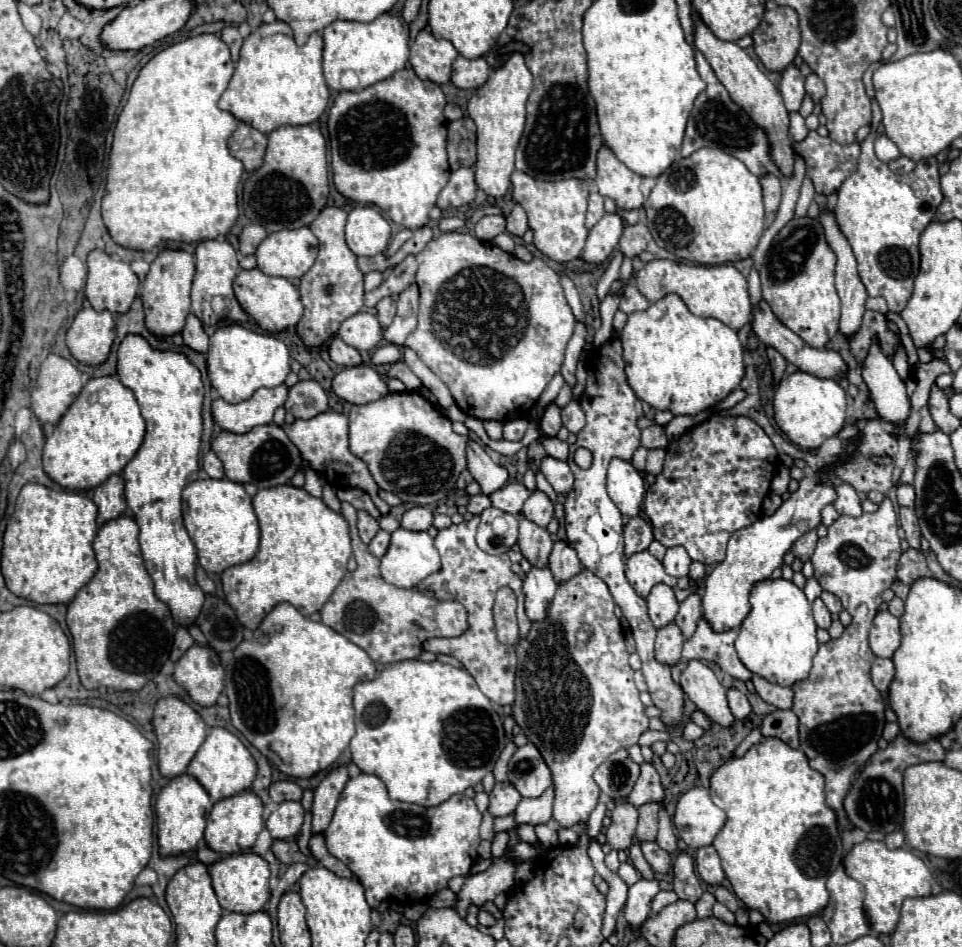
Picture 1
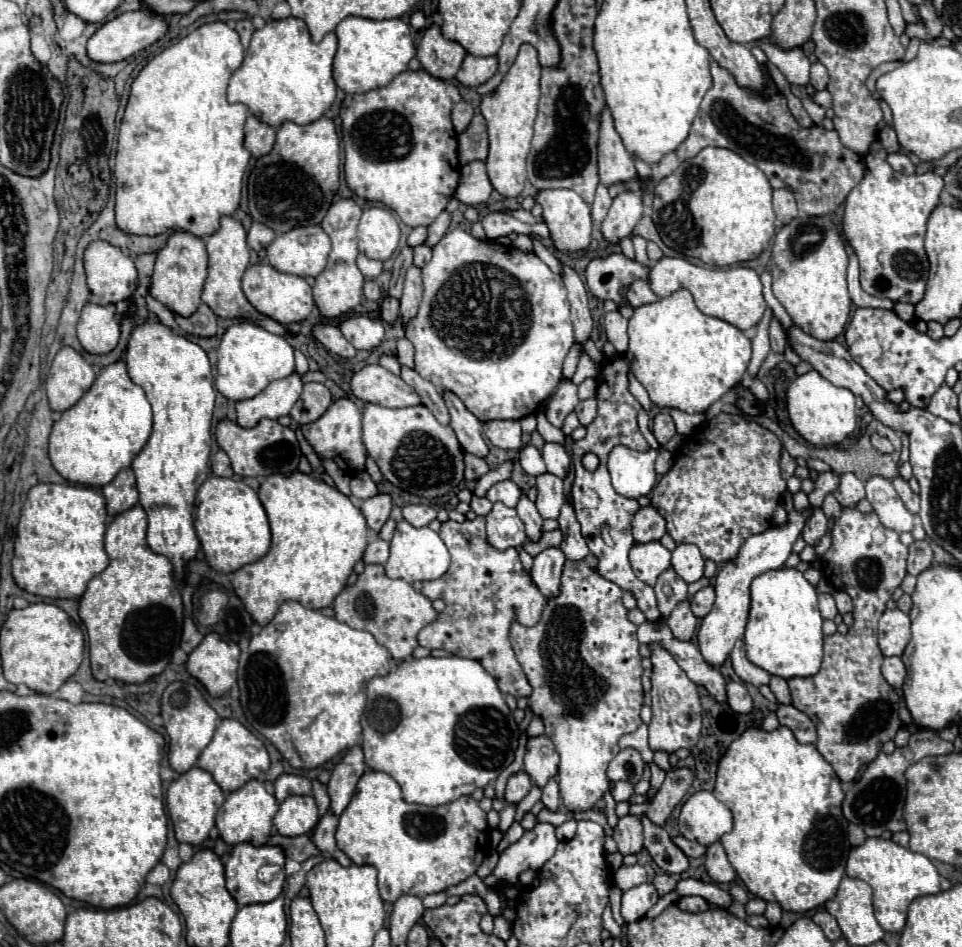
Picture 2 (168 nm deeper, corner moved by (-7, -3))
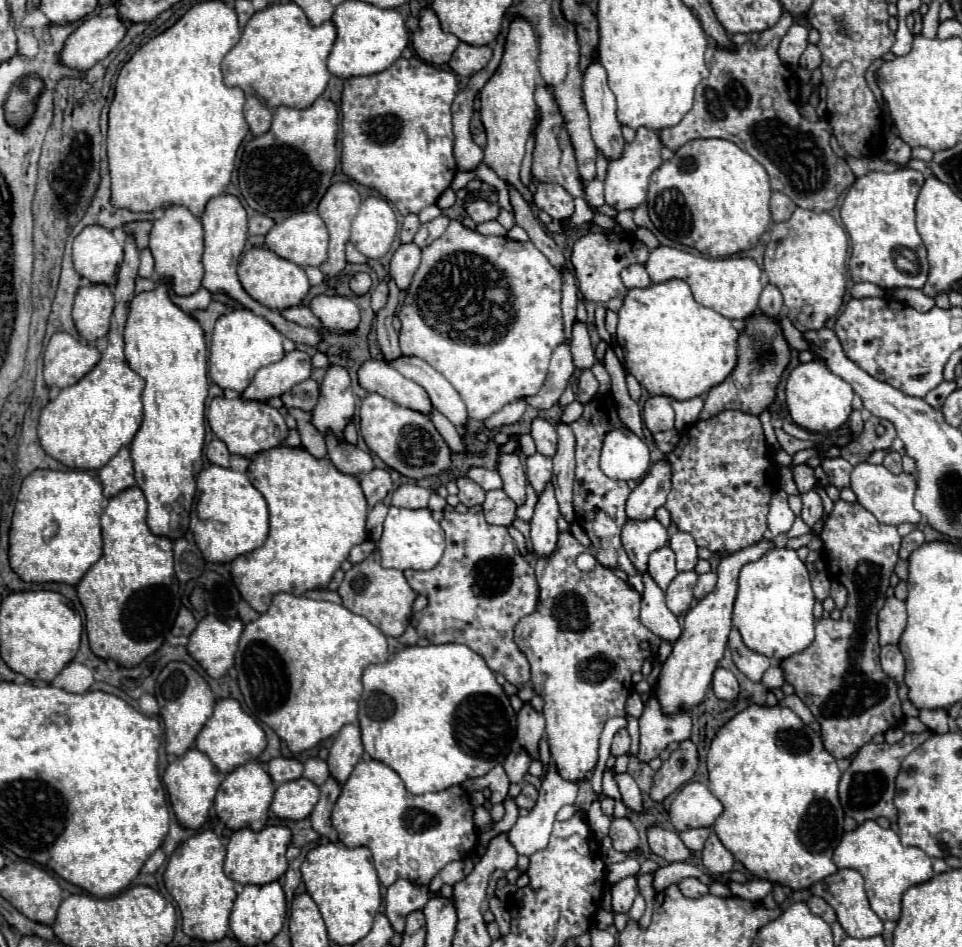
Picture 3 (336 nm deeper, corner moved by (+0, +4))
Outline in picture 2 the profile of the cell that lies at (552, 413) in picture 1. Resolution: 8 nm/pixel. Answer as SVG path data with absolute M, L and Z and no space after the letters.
M560 382L550 404L548 404L548 410L546 410L546 418L552 426L560 428L564 418L578 406L578 394L576 394L576 386L572 382Z

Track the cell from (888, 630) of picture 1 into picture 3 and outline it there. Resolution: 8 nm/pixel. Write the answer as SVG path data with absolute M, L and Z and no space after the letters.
M889 597L883 609L879 611L879 643L881 645L899 643L905 625L907 625L905 601L899 601L897 597Z

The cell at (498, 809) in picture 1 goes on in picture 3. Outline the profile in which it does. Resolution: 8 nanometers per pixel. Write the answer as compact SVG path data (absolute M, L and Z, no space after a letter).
M517 749L511 755L507 755L507 759L503 761L503 767L509 775L509 781L511 783L521 783L523 775L529 769L529 763L531 763L531 755L525 749Z

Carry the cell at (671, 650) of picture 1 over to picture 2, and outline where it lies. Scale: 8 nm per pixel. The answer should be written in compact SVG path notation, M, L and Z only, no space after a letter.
M688 600L686 602L680 602L674 612L670 614L670 618L666 620L668 628L672 630L674 638L678 640L690 640L692 634L696 632L696 624L698 624L698 618L694 618L692 610L690 610L690 604Z

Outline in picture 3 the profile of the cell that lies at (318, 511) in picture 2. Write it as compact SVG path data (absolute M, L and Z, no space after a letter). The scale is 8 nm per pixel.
M273 447L273 449L267 449L267 451L259 451L253 459L251 459L251 465L247 467L247 477L249 481L253 483L255 489L261 491L261 495L265 497L267 505L269 505L269 515L271 515L271 531L269 531L269 537L267 541L263 543L263 547L247 553L247 555L241 555L231 563L231 574L234 578L233 581L241 593L241 597L259 613L267 611L267 607L271 605L271 599L275 593L291 593L291 595L303 595L305 591L311 591L311 589L325 589L333 577L333 573L341 567L341 563L347 559L351 547L367 541L367 529L365 529L365 519L367 519L367 501L365 501L365 495L363 495L363 489L361 489L361 483L359 483L359 477L357 475L347 475L347 473L341 473L329 459L315 459L305 447Z

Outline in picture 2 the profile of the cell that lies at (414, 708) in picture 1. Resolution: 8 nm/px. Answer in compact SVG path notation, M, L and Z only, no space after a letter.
M408 658L402 664L398 664L398 668L382 678L372 678L366 686L366 694L368 694L368 702L366 702L366 710L362 716L362 750L364 750L364 760L372 770L384 772L388 776L392 776L400 790L402 790L402 798L410 804L422 804L422 806L442 806L448 802L458 800L460 796L468 796L472 794L476 788L484 788L486 784L490 784L490 780L494 782L498 778L498 774L514 760L514 752L518 748L518 726L514 722L512 712L508 710L502 692L498 690L494 678L480 666L478 660L468 660L468 658Z

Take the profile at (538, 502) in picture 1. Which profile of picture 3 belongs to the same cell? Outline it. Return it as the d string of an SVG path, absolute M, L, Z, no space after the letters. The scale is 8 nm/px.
M535 453L531 457L527 457L527 479L533 485L533 489L539 493L543 491L543 487L551 481L551 459Z

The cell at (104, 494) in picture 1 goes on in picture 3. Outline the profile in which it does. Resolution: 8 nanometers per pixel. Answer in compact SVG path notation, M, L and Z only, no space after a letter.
M123 447L105 467L99 469L99 479L101 479L101 485L103 485L105 497L115 497L123 489L135 485L133 461L129 457L127 447Z

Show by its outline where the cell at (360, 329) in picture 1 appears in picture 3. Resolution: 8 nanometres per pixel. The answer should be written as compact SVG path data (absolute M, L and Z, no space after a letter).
M317 295L311 299L309 309L329 331L353 331L359 325L357 305L341 295Z

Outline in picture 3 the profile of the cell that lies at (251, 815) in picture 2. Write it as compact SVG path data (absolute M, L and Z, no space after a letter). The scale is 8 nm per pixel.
M251 759L245 765L239 765L235 771L225 775L215 797L215 811L229 829L251 827L253 831L261 831L267 823L273 793L275 793L275 783L265 771L263 763L257 759Z

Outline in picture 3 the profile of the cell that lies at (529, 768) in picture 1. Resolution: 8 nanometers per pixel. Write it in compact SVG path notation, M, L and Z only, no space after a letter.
M525 701L517 713L517 739L521 747L525 747L533 759L539 759L537 743L543 737L543 733L545 733L543 715L535 711L529 701Z

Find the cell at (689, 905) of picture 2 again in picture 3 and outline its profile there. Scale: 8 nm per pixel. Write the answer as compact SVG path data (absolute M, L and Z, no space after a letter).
M687 877L679 883L679 889L683 891L683 895L687 897L699 897L699 895L707 895L709 893L709 885L707 883L701 883L699 879L695 877Z

